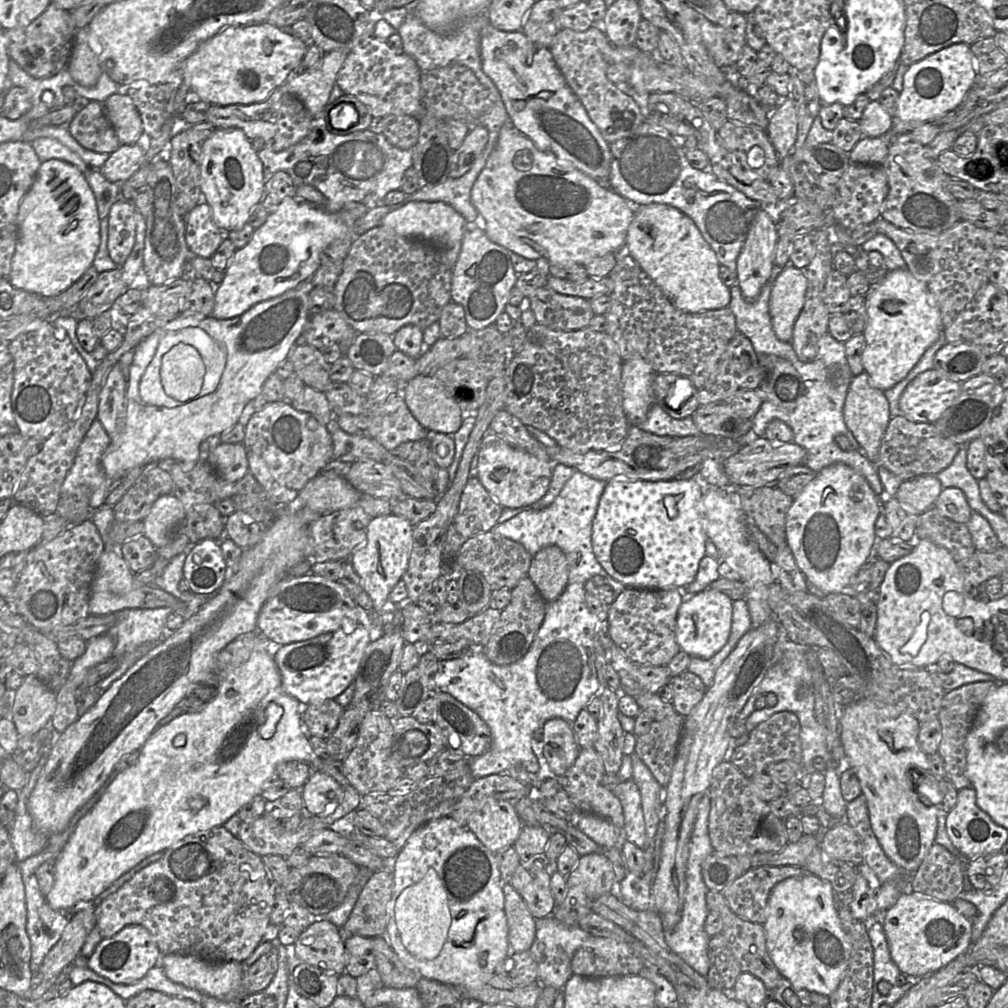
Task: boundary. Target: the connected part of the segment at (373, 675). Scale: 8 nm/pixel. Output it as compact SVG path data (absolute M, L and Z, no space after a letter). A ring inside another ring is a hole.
M400 631L371 641L365 649L357 674L353 683L355 691L349 705L339 719L337 728L326 740L330 758L343 761L356 744L359 728L366 714L372 710L374 701L380 695L384 695L390 676L399 669L399 663L406 641Z

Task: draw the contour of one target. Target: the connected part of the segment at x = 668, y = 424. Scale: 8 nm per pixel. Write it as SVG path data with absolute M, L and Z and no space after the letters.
M657 402L651 406L646 419L637 426L658 436L680 438L702 435L691 417L684 419L673 418Z

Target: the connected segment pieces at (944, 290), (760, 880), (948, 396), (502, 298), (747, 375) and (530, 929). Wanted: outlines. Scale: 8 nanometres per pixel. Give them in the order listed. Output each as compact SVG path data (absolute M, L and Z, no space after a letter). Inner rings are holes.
M882 218L876 220L874 224L878 234L887 236L895 243L906 262L907 269L917 280L924 282L934 295L944 328L953 323L979 289L989 282L988 262L996 248L990 230L967 221L958 221L940 234L930 235L905 231Z
M760 866L744 873L721 893L736 915L763 925L773 887L786 878L801 876L804 873L806 871L797 866Z
M932 368L919 374L903 391L900 413L912 422L934 423L953 404L961 390L961 383L950 380Z
M483 229L466 230L452 271L451 302L463 307L468 330L494 325L498 316L504 312L518 276L511 262L512 253L491 241Z
M738 331L727 345L705 385L698 390L699 403L700 405L723 403L736 393L746 390L759 390L760 382L759 357L750 340Z
M510 883L503 884L503 893L510 951L528 951L535 939L535 918Z

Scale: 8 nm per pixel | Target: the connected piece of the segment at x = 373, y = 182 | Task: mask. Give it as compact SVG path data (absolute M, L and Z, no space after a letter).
M321 111L314 117L309 133L297 144L279 152L274 152L267 147L257 152L263 164L265 183L274 173L284 171L290 175L296 187L307 184L320 191L327 202L325 207L319 208L328 212L338 212L350 202L361 202L368 209L379 206L388 192L400 189L405 171L413 165L413 148L399 149L390 144L383 133L376 134L369 129L345 135L332 133L327 127L326 116Z

